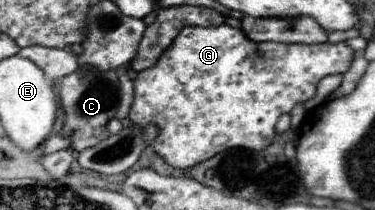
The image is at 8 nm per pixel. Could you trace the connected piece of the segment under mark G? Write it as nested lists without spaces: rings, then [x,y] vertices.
[[[221,24],[221,26],[209,26],[209,28],[201,28],[201,26],[187,26],[179,32],[179,36],[173,40],[171,48],[159,58],[159,62],[153,66],[153,68],[147,68],[147,70],[141,70],[135,78],[135,102],[131,106],[131,112],[129,112],[129,118],[133,124],[149,124],[149,122],[155,122],[161,132],[157,136],[157,140],[151,144],[151,148],[171,166],[179,166],[179,168],[191,168],[223,150],[229,150],[229,148],[247,148],[247,150],[263,150],[267,148],[273,138],[275,138],[275,124],[279,120],[281,114],[285,112],[291,112],[291,108],[297,104],[297,102],[305,102],[309,98],[313,98],[315,94],[315,88],[317,88],[317,82],[323,78],[323,76],[329,76],[329,74],[337,74],[337,72],[347,72],[347,68],[351,66],[351,60],[353,60],[353,50],[345,44],[345,42],[339,42],[339,44],[277,44],[277,42],[253,42],[249,40],[239,28],[231,28],[229,24]]]

